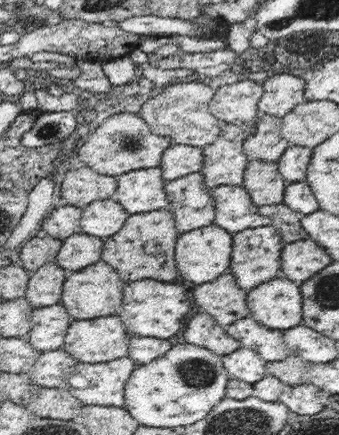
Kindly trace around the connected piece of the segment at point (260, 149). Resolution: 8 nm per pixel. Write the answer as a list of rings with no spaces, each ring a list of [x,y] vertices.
[[[259,111],[257,117],[255,132],[249,134],[244,141],[244,152],[248,155],[249,160],[277,162],[290,146],[280,132],[283,118]]]

